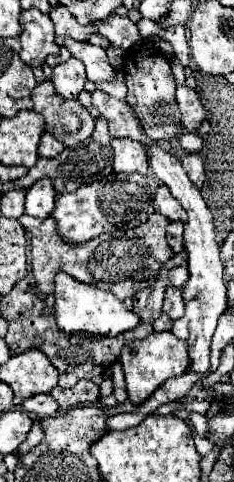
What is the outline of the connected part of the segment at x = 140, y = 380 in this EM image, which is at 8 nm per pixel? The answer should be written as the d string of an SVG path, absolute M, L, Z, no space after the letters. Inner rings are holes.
M171 331L151 333L145 339L133 339L133 341L125 343L119 359L121 359L121 365L123 365L123 373L125 373L129 401L133 405L145 403L157 387L161 387L171 377L183 375L187 371L187 365L189 365L185 341L175 337Z

